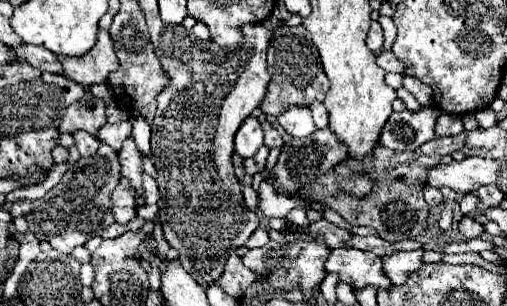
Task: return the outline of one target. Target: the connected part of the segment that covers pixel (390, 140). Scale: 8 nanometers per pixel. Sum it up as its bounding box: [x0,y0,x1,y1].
[377,105,439,151]

